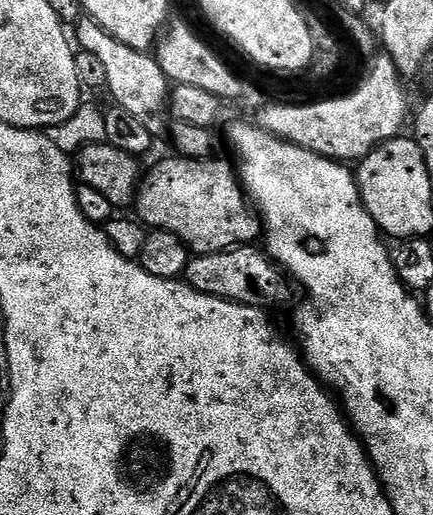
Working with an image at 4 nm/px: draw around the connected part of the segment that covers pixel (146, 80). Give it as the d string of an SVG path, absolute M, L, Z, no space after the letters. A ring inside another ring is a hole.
M80 17L73 30L73 38L79 50L93 52L103 62L107 75L106 93L111 94L111 102L116 106L125 108L125 112L137 116L145 128L149 128L152 136L166 131L169 126L168 119L163 119L163 110L169 106L169 80L161 68L161 64L146 50L129 48L121 44L101 24L97 24L92 18ZM76 29L76 30L75 30ZM79 41L79 42L78 42Z

